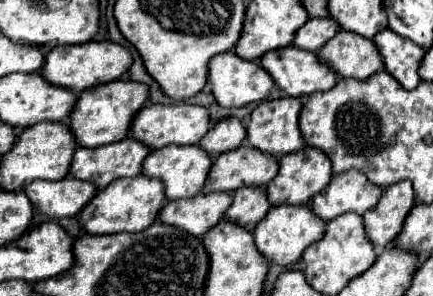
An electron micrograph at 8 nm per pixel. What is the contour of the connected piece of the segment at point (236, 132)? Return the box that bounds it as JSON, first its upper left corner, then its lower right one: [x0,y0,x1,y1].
[201,117,245,155]

